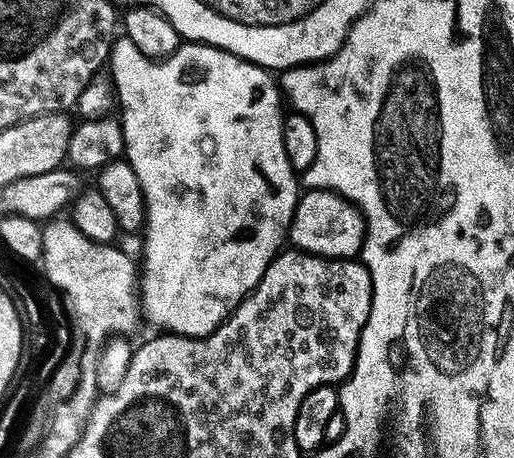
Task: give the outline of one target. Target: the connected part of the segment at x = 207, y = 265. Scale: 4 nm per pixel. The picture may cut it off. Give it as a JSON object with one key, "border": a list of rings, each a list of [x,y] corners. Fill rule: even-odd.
{"border":[[[117,35],[116,39],[112,41],[112,51],[110,53],[110,68],[112,64],[112,72],[110,71],[110,79],[114,89],[115,99],[124,109],[118,113],[118,119],[122,130],[124,131],[124,156],[128,161],[128,165],[134,170],[134,174],[138,174],[138,186],[142,186],[142,194],[144,195],[144,227],[142,237],[144,236],[144,264],[142,260],[142,271],[138,276],[138,291],[140,294],[140,307],[142,309],[142,316],[145,321],[149,320],[152,324],[157,324],[157,329],[163,330],[168,334],[175,334],[178,336],[209,336],[219,324],[224,323],[236,305],[241,304],[248,295],[257,286],[262,278],[262,274],[266,274],[266,266],[270,266],[272,259],[276,257],[276,253],[285,247],[288,240],[288,227],[292,225],[294,218],[294,210],[296,203],[299,202],[302,195],[302,184],[298,179],[296,169],[290,166],[290,158],[286,158],[286,146],[284,145],[284,116],[280,112],[280,104],[282,105],[282,92],[278,87],[277,81],[274,79],[273,73],[267,68],[260,68],[256,64],[251,64],[249,60],[238,58],[234,54],[230,54],[221,48],[215,48],[209,44],[197,44],[195,42],[181,43],[180,47],[174,50],[172,56],[168,56],[165,60],[147,60],[138,50],[138,46],[134,46],[134,42],[130,42],[130,38],[126,35]]]}

